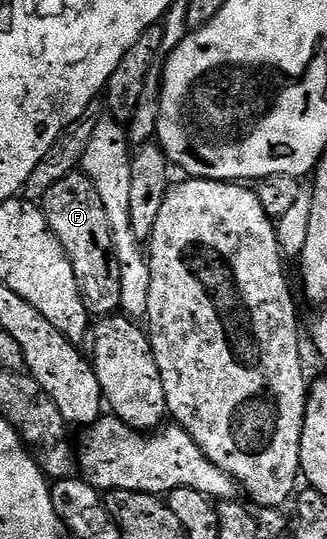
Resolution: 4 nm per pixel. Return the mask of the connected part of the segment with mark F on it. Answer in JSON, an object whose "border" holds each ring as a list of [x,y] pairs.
{"border":[[[81,172],[64,176],[56,180],[52,188],[48,188],[48,192],[40,200],[40,205],[46,213],[52,232],[70,257],[72,272],[76,272],[78,287],[91,315],[109,316],[115,313],[122,305],[122,266],[114,254],[112,228],[108,224],[108,216],[100,200],[100,192],[96,192],[92,180],[88,180],[88,176]]]}

